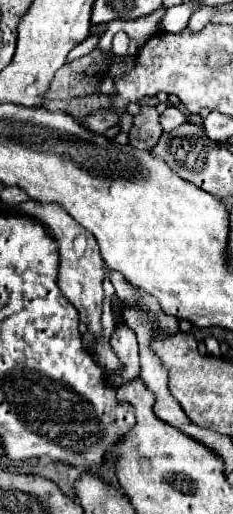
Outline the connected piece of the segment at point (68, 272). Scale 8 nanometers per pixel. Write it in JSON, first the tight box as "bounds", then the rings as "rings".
{"bounds":[18,201,122,371],"rings":[[[26,201],[18,207],[22,213],[42,221],[52,233],[54,239],[58,243],[60,249],[60,273],[58,273],[58,287],[62,291],[62,295],[78,309],[80,321],[84,321],[88,325],[88,331],[94,335],[96,345],[94,345],[94,359],[96,363],[100,363],[100,367],[104,371],[120,371],[122,363],[116,357],[116,353],[110,347],[110,341],[102,337],[102,325],[100,325],[100,317],[102,317],[102,305],[104,305],[104,289],[102,289],[102,279],[104,279],[104,261],[100,259],[100,251],[92,239],[90,231],[84,231],[84,227],[80,227],[66,211],[62,211],[62,207],[56,205],[42,205],[36,201]]]}

